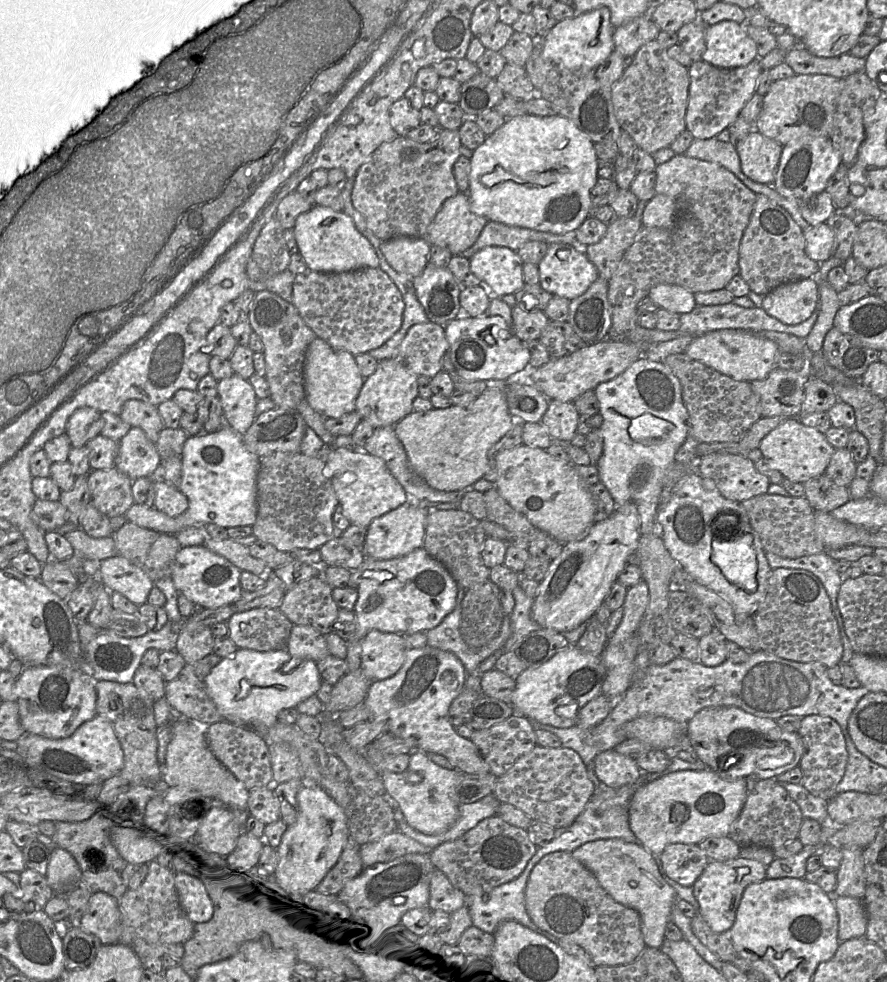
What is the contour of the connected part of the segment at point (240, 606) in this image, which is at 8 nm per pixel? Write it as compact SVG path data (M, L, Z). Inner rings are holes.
M269 570L265 577L266 584L262 588L253 592L243 591L240 599L232 605L235 613L255 608L279 608L287 590L273 570Z

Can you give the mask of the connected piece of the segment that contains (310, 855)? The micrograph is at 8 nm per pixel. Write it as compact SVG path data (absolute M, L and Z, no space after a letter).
M302 780L297 804L297 819L287 826L281 837L276 848L277 862L272 872L273 881L279 889L293 896L316 888L325 874L337 863L350 837L344 811L320 786Z

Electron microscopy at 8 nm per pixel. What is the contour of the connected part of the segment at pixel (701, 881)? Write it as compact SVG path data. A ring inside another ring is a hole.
M736 857L732 860L710 860L702 874L692 885L693 894L698 903L699 914L715 933L725 933L732 927L736 911L744 889L752 883L766 878L766 866L754 859Z

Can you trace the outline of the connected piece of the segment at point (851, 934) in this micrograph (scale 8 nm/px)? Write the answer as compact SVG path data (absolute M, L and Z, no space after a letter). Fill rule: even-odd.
M834 896L838 914L838 939L840 942L863 937L868 916L862 901L848 896Z

